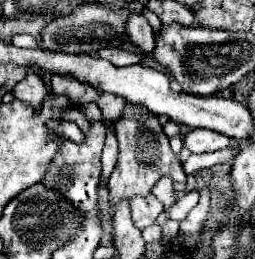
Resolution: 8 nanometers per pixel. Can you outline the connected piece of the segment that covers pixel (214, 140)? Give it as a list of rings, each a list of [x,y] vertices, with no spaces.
[[[192,129],[188,135],[184,135],[184,145],[192,153],[208,153],[228,147],[232,141],[226,139],[226,135],[218,135],[210,129]]]

